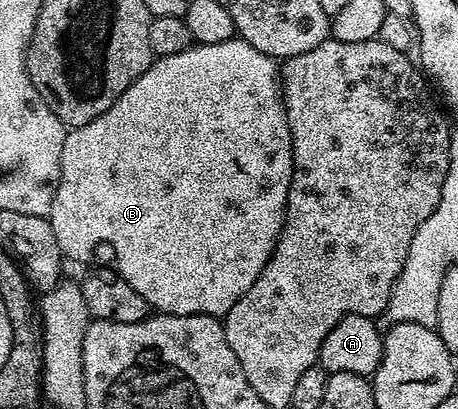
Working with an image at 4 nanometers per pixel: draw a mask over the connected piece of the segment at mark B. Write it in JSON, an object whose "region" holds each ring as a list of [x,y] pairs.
{"region":[[[234,36],[222,44],[194,44],[186,52],[178,52],[178,56],[156,58],[152,67],[142,72],[142,76],[138,76],[138,80],[134,80],[134,84],[130,84],[130,88],[126,88],[126,92],[122,92],[122,96],[118,96],[106,112],[102,112],[102,116],[94,116],[90,124],[74,126],[67,131],[62,144],[61,176],[53,196],[50,221],[58,248],[65,259],[84,262],[95,252],[96,246],[105,242],[116,257],[115,270],[124,277],[126,284],[130,284],[130,288],[135,288],[142,295],[142,300],[146,300],[153,311],[223,316],[234,308],[234,304],[238,304],[254,280],[258,280],[262,268],[266,268],[284,227],[291,183],[292,141],[284,111],[277,59],[258,52],[258,48]]]}

